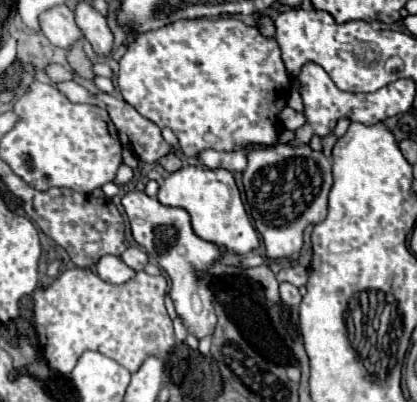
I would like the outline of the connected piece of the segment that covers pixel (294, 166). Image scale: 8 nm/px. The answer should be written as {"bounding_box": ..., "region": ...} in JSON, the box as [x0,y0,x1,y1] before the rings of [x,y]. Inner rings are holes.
{"bounding_box":[243,144,333,260],"region":[[[277,144],[249,154],[249,164],[243,172],[243,188],[253,224],[263,236],[267,258],[275,260],[299,254],[305,228],[323,222],[327,216],[327,196],[331,186],[333,176],[329,160],[323,152],[313,152],[309,146],[291,148],[287,144]]]}

